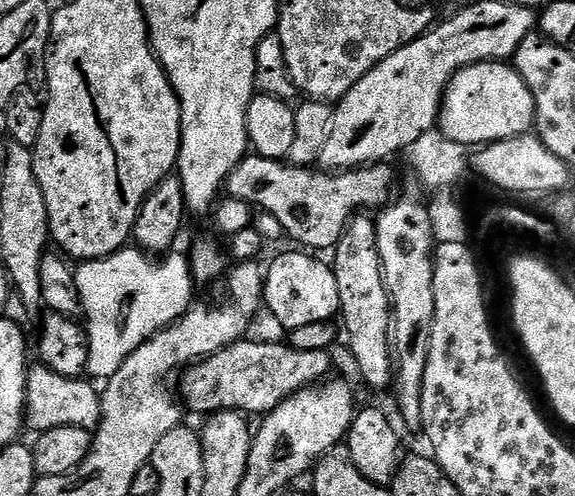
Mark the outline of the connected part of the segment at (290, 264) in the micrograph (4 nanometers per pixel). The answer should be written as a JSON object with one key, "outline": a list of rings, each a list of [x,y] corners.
{"outline":[[[298,252],[302,254],[282,254],[279,258],[274,258],[264,270],[264,306],[270,314],[279,322],[286,326],[287,331],[296,328],[304,328],[304,324],[320,324],[329,322],[341,311],[340,288],[336,288],[336,276],[329,265],[321,262],[321,257],[310,252]]]}

